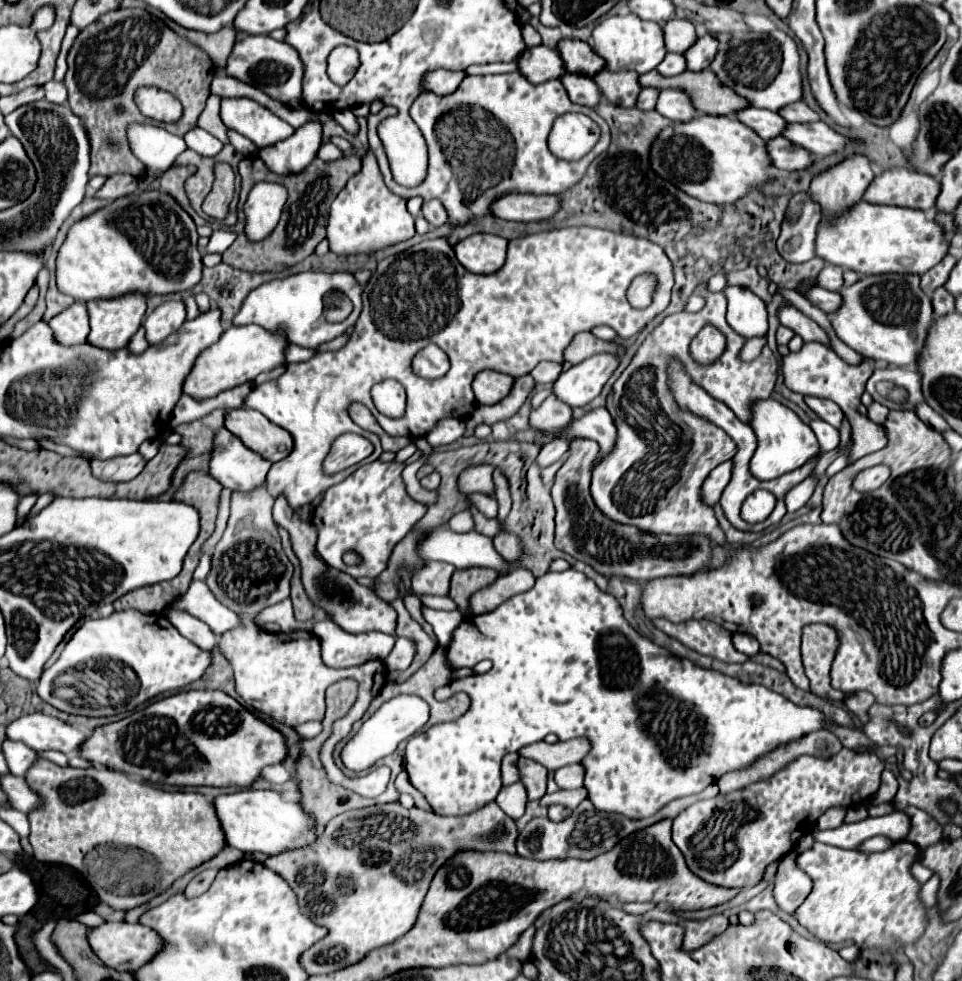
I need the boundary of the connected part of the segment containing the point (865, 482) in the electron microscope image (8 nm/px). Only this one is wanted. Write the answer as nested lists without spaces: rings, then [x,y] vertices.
[[[871,467],[865,469],[856,476],[854,486],[860,492],[870,492],[876,490],[890,477],[890,469],[883,467]]]

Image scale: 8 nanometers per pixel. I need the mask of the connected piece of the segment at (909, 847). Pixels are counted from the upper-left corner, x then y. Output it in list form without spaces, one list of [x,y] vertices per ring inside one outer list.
[[[900,840],[884,852],[870,852],[870,856],[874,856],[874,860],[872,864],[866,864],[866,852],[858,854],[858,850],[844,850],[822,842],[814,842],[810,850],[798,854],[796,866],[812,878],[814,888],[812,896],[808,896],[808,900],[796,910],[794,916],[804,928],[808,928],[810,934],[826,944],[852,942],[860,950],[878,948],[884,954],[892,954],[898,948],[918,942],[928,926],[928,910],[920,900],[922,884],[910,872],[912,864],[920,860],[920,848],[908,840]]]

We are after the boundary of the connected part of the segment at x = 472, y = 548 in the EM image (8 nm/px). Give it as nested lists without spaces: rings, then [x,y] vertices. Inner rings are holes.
[[[448,526],[434,528],[420,542],[420,556],[424,560],[442,560],[442,562],[448,562],[448,564],[452,564],[458,570],[464,570],[464,568],[492,568],[498,576],[504,576],[510,570],[510,562],[504,560],[496,552],[492,540],[488,536],[484,536],[484,534],[478,534],[476,530],[470,530],[466,534],[458,534],[458,532],[450,530]]]

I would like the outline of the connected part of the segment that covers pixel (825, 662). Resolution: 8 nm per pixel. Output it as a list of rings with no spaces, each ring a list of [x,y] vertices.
[[[810,624],[803,628],[801,654],[806,676],[810,680],[810,690],[816,696],[842,700],[844,694],[830,686],[830,664],[836,652],[836,632],[826,624]]]

